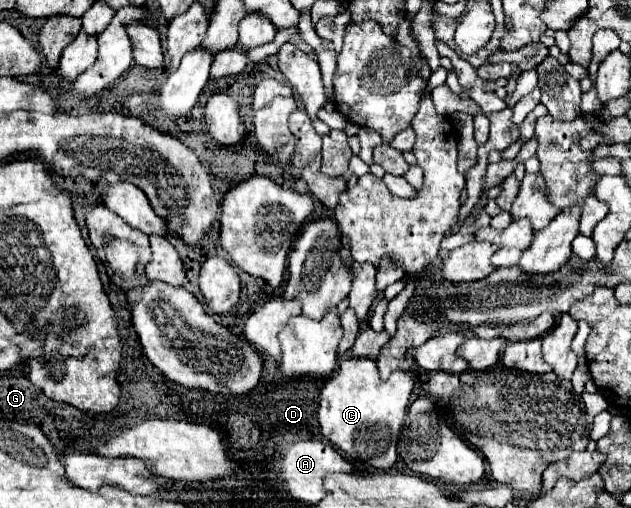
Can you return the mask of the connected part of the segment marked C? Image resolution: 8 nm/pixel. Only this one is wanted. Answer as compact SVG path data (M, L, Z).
M341 358L339 370L325 382L319 396L317 418L323 436L347 458L357 458L371 468L387 470L397 460L397 438L403 426L415 378L397 370L387 380L379 378L371 358Z

